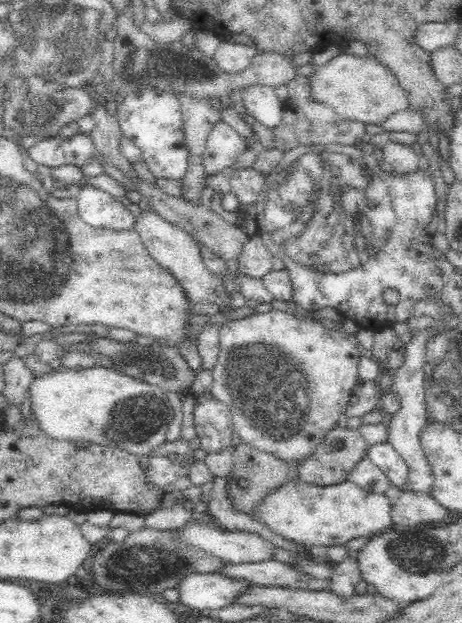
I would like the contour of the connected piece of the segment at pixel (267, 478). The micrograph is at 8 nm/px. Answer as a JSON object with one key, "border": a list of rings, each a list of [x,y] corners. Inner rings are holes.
{"border":[[[241,441],[235,449],[233,448],[232,451],[234,467],[232,474],[230,475],[231,479],[245,477],[245,479],[249,481],[249,487],[244,490],[234,487],[226,492],[228,493],[228,497],[235,504],[235,507],[238,507],[245,513],[249,514],[249,509],[253,507],[254,502],[261,499],[261,497],[269,491],[269,488],[275,487],[275,485],[278,485],[279,483],[285,483],[286,480],[298,478],[296,463],[287,462],[287,460],[279,458],[277,454],[259,451],[256,447],[243,441]]]}

